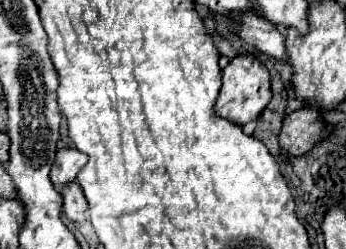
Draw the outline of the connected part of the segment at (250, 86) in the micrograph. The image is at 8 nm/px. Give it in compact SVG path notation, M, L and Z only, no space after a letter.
M251 54L235 56L229 62L229 66L223 70L223 86L215 102L215 114L221 118L227 118L229 122L245 126L247 122L257 120L269 102L271 102L269 70L259 60L255 60Z

